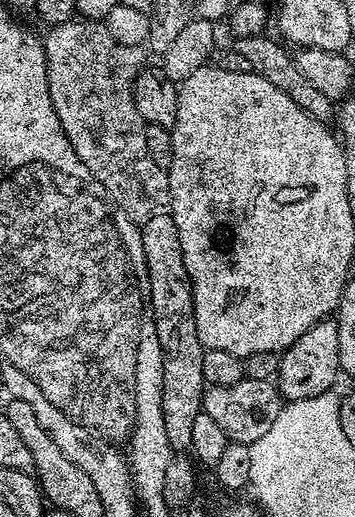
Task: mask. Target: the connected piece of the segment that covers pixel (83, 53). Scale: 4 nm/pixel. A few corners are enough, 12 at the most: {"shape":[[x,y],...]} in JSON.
{"shape":[[45,32],[52,108],[130,222],[170,201],[134,99],[143,47]]}

